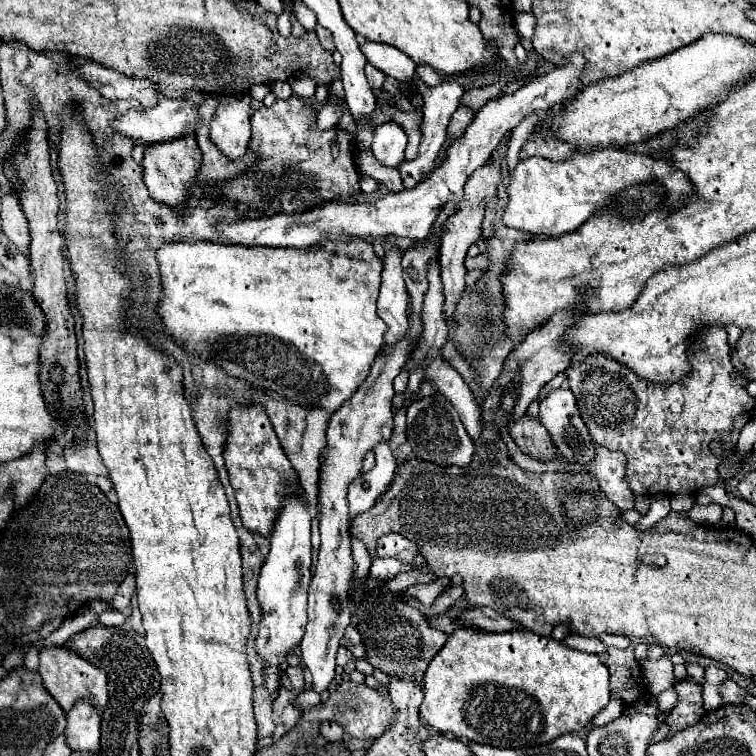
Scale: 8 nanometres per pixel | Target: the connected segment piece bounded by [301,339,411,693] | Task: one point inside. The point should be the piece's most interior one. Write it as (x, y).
(366, 420)

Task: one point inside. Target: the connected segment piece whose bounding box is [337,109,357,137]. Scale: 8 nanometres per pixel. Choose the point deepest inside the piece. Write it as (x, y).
(347, 123)

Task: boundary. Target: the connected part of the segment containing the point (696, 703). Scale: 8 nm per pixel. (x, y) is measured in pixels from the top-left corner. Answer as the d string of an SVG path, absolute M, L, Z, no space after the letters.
M683 679L683 681L677 681L673 689L677 691L677 703L671 709L671 713L665 717L665 725L669 727L667 737L673 737L677 731L689 725L695 725L705 715L701 687L697 683Z

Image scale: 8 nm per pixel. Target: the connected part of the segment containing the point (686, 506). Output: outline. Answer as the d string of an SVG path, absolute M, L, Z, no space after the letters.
M673 495L673 497L671 497L671 511L685 513L685 511L689 511L693 505L695 505L695 499L693 499L693 497L681 497L681 495Z

